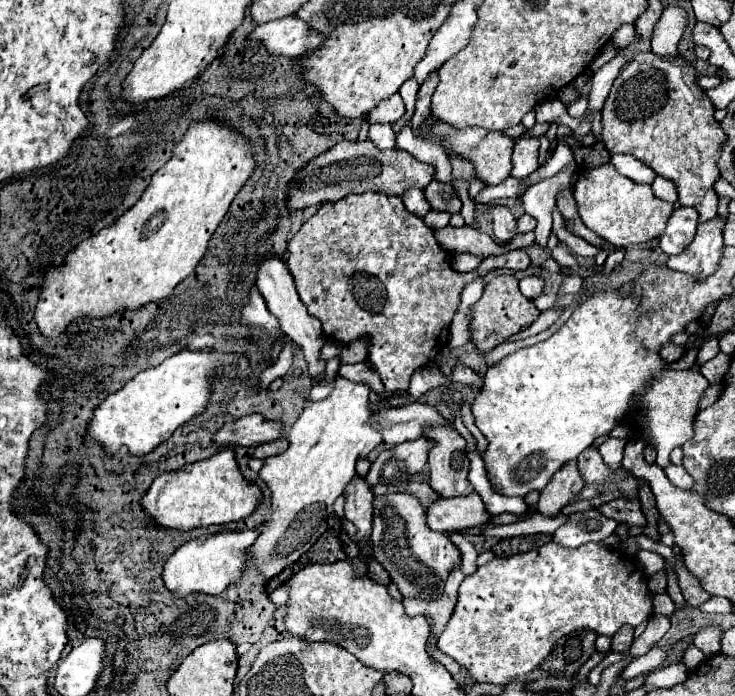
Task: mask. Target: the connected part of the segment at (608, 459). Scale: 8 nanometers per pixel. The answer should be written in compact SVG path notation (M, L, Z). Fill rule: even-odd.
M607 438L607 440L599 446L599 452L601 452L605 464L609 464L611 468L619 468L619 466L621 466L621 456L623 456L623 452L625 452L625 444L627 444L627 440Z

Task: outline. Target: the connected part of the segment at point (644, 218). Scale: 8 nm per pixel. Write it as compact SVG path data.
M611 162L579 172L573 196L583 224L615 248L659 238L673 214L673 204L657 198L649 184L637 184L619 174Z

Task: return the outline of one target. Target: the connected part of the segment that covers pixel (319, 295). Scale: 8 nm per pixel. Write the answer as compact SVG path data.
M377 192L349 194L341 200L325 202L287 246L287 268L295 278L299 298L309 308L311 316L321 320L323 332L339 344L349 344L363 336L371 338L369 360L385 384L383 396L389 396L395 390L407 390L411 374L417 368L431 364L441 352L449 338L449 324L457 312L461 290L475 274L487 274L491 268L527 270L531 264L525 250L489 256L469 274L455 272L449 260L449 252L437 244L433 230L423 222L423 218L411 214L401 198Z

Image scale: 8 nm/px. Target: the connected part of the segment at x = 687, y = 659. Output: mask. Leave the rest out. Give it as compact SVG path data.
M695 647L695 652L685 652L684 656L682 658L682 662L690 669L693 670L701 664L706 657L704 654L699 650L697 647Z

